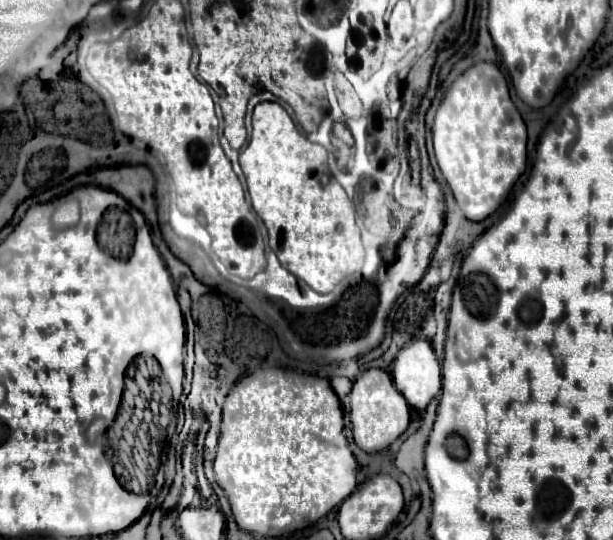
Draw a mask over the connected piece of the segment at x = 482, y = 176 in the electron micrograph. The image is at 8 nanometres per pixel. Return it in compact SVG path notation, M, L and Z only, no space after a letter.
M478 62L454 80L436 110L432 138L438 166L468 220L490 216L526 170L526 124L510 100L504 74L492 62Z

